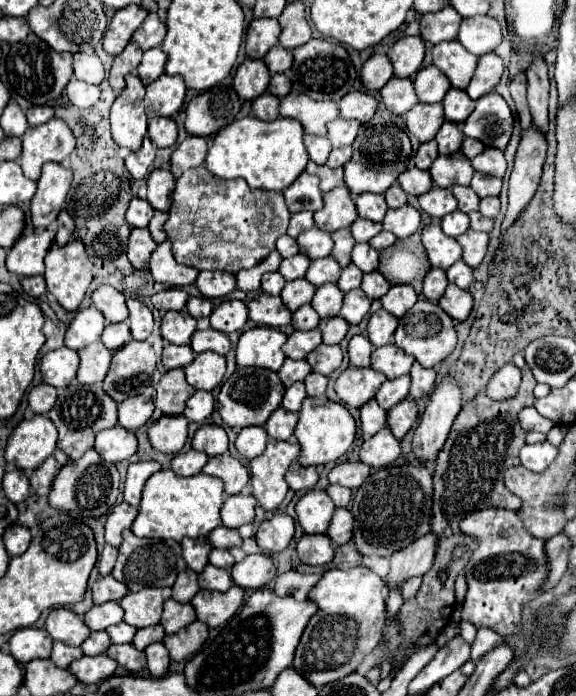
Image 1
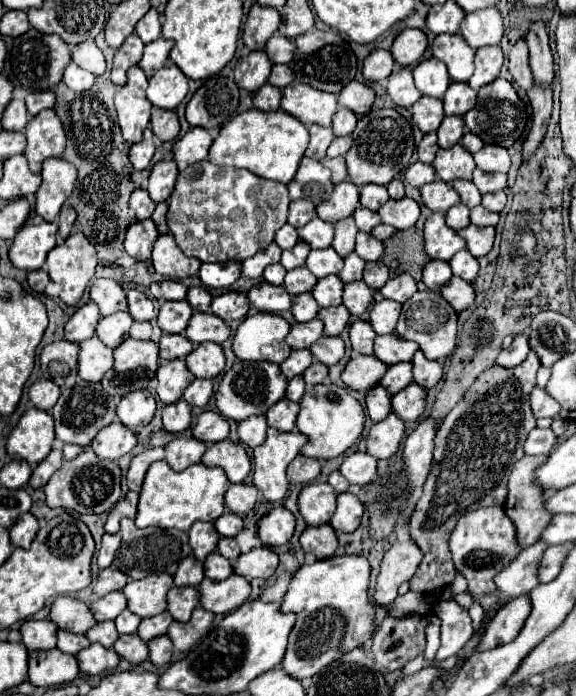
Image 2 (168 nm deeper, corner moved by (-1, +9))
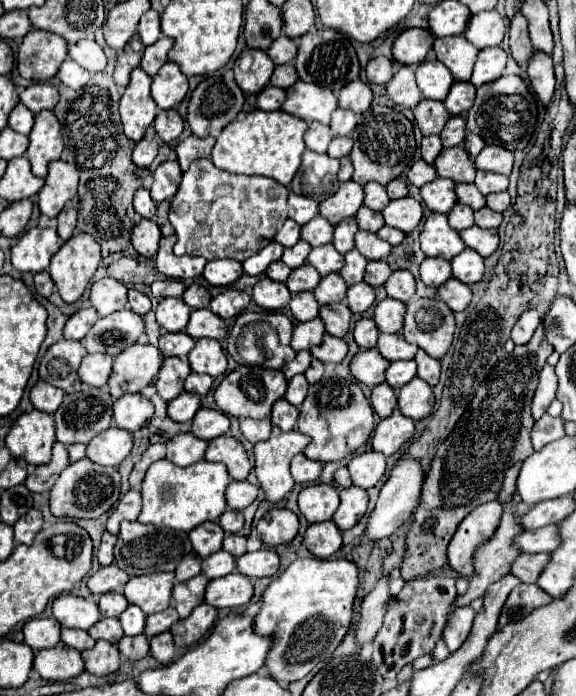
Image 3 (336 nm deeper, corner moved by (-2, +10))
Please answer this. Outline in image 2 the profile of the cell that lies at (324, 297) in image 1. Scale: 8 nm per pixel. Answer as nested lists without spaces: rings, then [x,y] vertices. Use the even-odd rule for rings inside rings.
[[[325,276],[321,280],[317,280],[315,288],[313,288],[313,298],[317,300],[317,304],[341,304],[341,294],[343,294],[343,282],[339,276]]]

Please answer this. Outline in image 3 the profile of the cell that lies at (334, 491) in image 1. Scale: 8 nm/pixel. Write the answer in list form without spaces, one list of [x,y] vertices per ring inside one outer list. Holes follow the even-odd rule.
[[[340,467],[340,469],[334,473],[334,485],[336,485],[338,489],[346,489],[346,487],[352,485],[352,479],[350,479],[350,473],[348,473],[346,467]]]

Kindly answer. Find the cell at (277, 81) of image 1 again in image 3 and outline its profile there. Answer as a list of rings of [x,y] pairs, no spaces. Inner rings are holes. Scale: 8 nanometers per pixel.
[[[286,63],[286,65],[276,65],[270,83],[276,85],[276,87],[280,87],[280,89],[288,89],[296,81],[298,81],[298,73],[296,73],[294,65],[292,63]]]

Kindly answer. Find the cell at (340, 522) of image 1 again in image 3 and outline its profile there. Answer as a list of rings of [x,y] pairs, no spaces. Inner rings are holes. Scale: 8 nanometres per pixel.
[[[348,487],[344,491],[340,491],[340,507],[334,513],[334,523],[338,525],[338,529],[350,529],[358,523],[358,519],[366,513],[368,507],[368,493],[362,487]]]

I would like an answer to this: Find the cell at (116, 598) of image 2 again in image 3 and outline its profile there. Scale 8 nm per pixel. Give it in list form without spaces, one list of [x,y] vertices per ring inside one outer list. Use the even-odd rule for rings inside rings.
[[[110,591],[100,595],[98,599],[98,609],[102,613],[102,617],[120,617],[128,607],[128,601],[124,597],[124,593],[120,591]]]

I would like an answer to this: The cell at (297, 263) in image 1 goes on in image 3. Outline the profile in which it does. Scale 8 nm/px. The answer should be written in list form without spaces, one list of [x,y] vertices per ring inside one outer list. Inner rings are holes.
[[[298,241],[294,247],[288,247],[288,249],[284,249],[284,255],[282,255],[282,261],[286,263],[286,265],[290,265],[290,269],[296,269],[296,267],[300,267],[300,265],[304,265],[306,263],[306,257],[308,257],[308,253],[310,253],[310,243],[306,243],[306,241]]]

